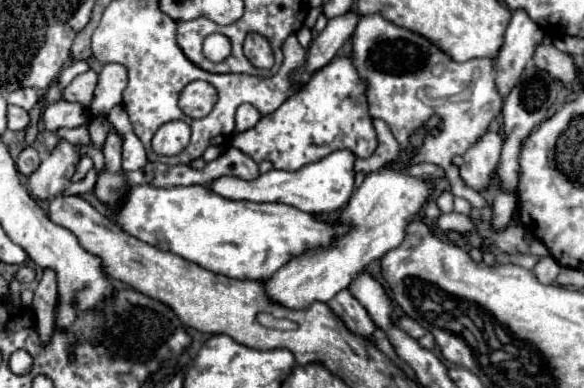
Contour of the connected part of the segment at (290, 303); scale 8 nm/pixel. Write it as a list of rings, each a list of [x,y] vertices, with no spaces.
[[[391,165],[367,173],[363,185],[353,191],[347,207],[339,217],[339,221],[347,225],[349,231],[327,247],[315,247],[301,253],[299,257],[293,257],[269,281],[265,281],[267,295],[289,309],[305,309],[313,301],[325,303],[333,299],[341,289],[347,289],[349,281],[353,281],[353,277],[371,261],[401,245],[405,239],[405,227],[415,215],[421,213],[433,189],[435,185],[431,181],[405,175]]]

